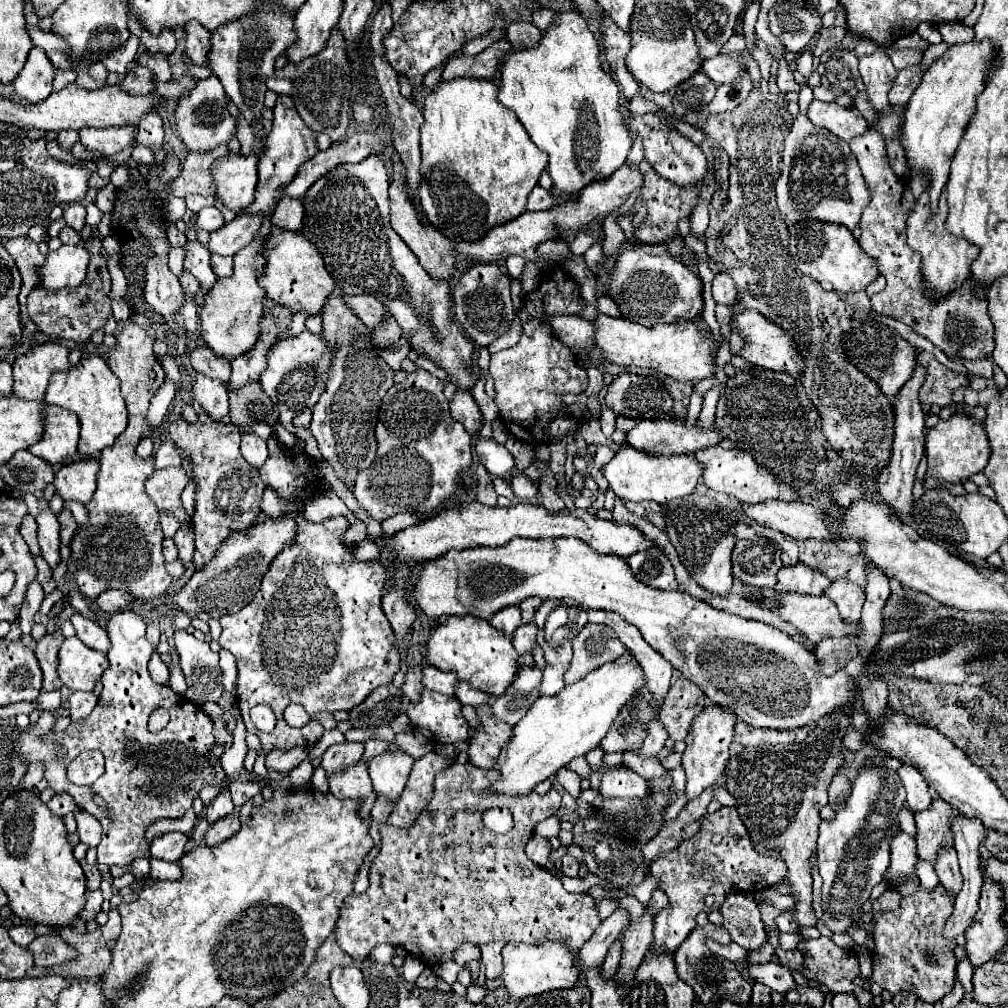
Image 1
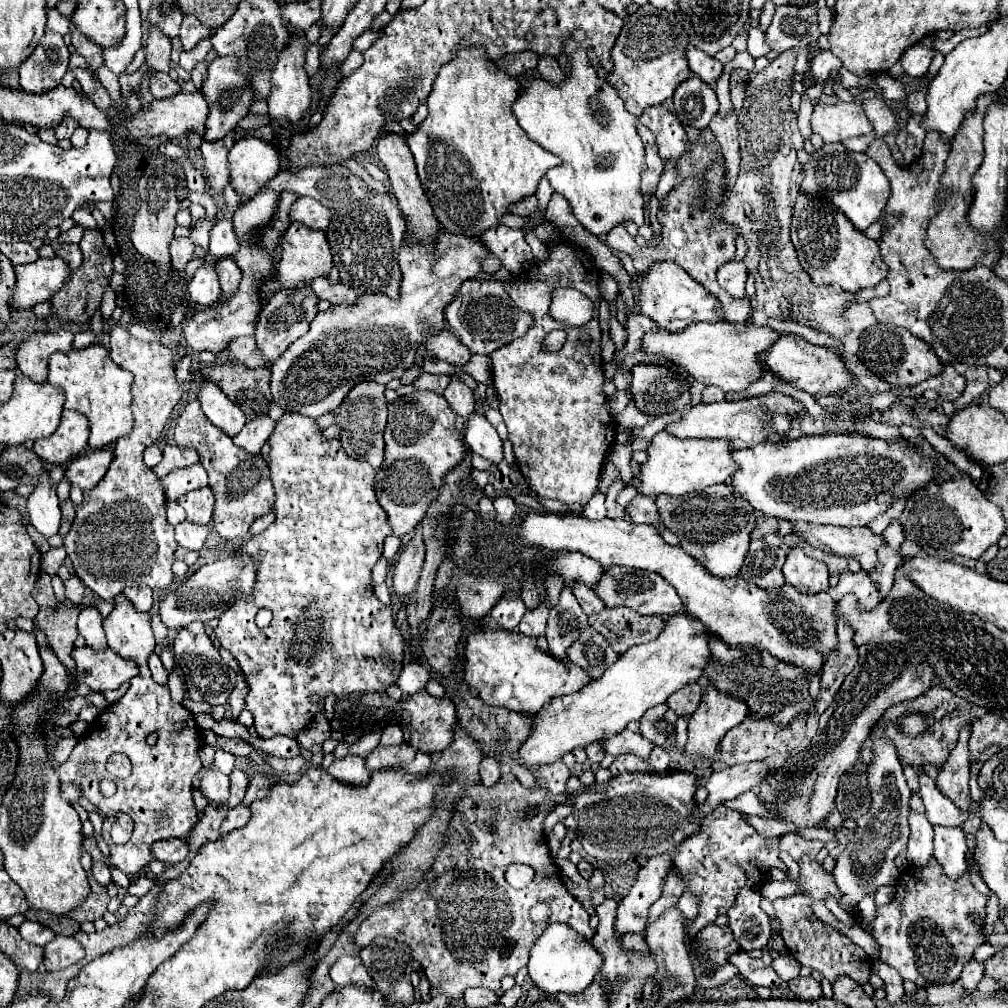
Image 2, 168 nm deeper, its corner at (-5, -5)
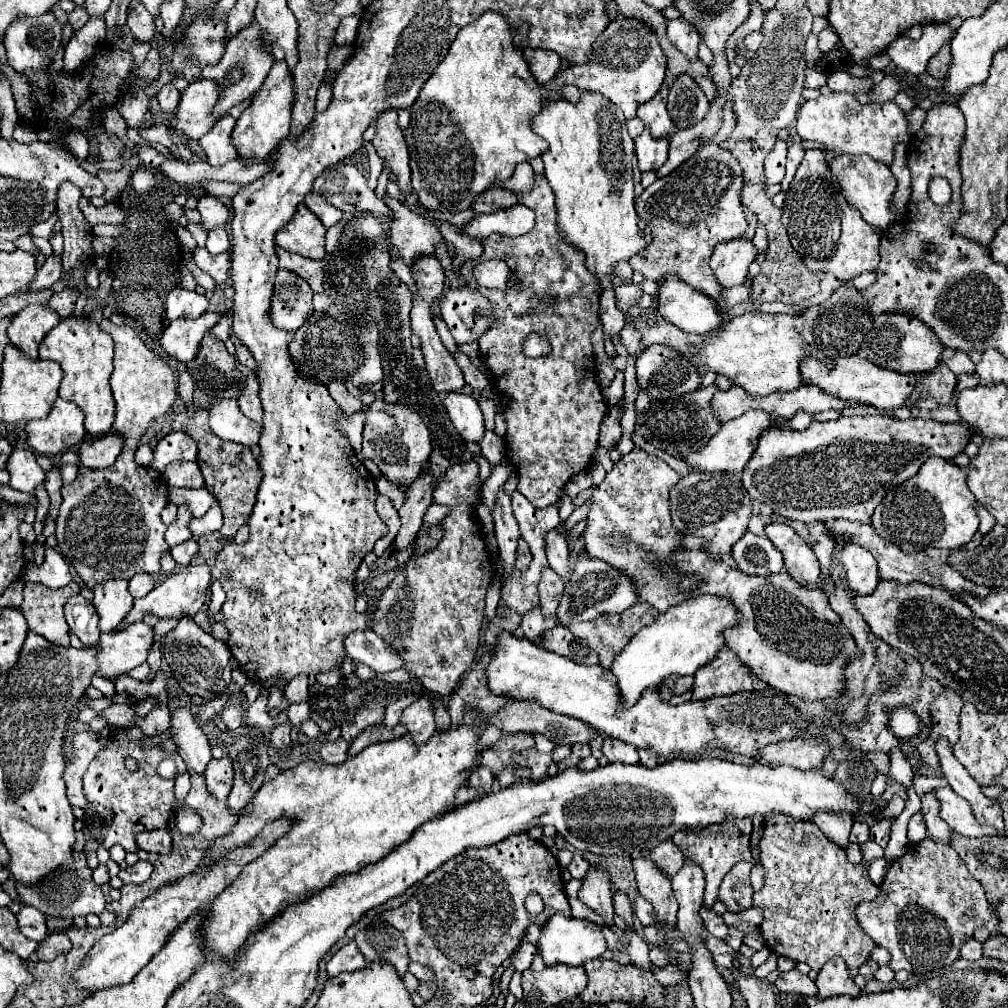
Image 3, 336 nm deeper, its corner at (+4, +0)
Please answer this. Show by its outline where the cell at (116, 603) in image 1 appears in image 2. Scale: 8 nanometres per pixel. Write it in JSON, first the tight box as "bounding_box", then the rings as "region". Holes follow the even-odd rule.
{"bounding_box":[125,586,153,612],"region":[[[149,586],[141,588],[125,588],[125,598],[137,608],[137,612],[149,612],[153,606],[153,590]]]}

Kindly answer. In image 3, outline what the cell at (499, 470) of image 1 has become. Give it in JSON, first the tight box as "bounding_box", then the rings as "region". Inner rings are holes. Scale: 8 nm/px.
{"bounding_box":[444,391,484,443],"region":[[[462,391],[448,393],[444,397],[444,407],[464,441],[478,443],[482,439],[484,419],[482,419],[480,405],[476,403],[476,399],[472,395],[466,395]]]}

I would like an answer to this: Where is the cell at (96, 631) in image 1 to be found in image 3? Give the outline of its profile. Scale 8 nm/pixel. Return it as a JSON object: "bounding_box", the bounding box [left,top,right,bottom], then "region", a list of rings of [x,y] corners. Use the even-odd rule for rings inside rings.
{"bounding_box":[66,595,100,645],"region":[[[74,595],[68,599],[66,607],[66,621],[70,631],[84,643],[84,645],[96,645],[100,637],[98,629],[98,615],[90,601],[86,601],[82,595]]]}

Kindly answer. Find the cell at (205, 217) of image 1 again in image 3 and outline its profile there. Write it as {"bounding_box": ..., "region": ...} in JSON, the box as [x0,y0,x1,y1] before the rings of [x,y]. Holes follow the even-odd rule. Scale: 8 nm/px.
{"bounding_box":[206,227,230,255],"region":[[[214,227],[208,231],[208,241],[206,241],[206,247],[212,255],[220,255],[220,253],[226,253],[230,251],[230,235],[224,227]]]}

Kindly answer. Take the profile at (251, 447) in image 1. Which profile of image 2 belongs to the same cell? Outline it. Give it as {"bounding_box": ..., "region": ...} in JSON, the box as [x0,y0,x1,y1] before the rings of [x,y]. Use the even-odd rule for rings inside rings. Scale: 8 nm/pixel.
{"bounding_box":[233,416,275,456],"region":[[[257,416],[255,420],[245,424],[245,428],[233,438],[233,442],[245,448],[247,452],[251,452],[253,456],[259,456],[261,446],[267,442],[273,428],[275,428],[275,422],[269,416]]]}

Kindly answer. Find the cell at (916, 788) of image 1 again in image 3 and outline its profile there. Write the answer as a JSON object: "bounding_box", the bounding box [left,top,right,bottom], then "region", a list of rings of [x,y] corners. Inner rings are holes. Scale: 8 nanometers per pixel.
{"bounding_box":[936,787,996,837],"region":[[[950,787],[936,789],[936,797],[940,799],[940,817],[960,835],[966,837],[996,837],[996,829],[982,825],[972,815],[972,807],[968,807],[966,799],[960,799]]]}

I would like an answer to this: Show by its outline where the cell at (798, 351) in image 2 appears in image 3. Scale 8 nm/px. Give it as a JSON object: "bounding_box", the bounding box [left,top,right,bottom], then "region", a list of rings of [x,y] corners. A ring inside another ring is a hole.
{"bounding_box":[802,355,918,409],"region":[[[858,355],[846,359],[830,359],[826,365],[816,359],[806,359],[802,363],[802,377],[808,385],[818,385],[828,395],[836,395],[838,399],[868,403],[880,409],[898,409],[910,405],[910,393],[918,383],[916,375],[904,375],[898,371],[876,367],[872,361],[862,359]]]}

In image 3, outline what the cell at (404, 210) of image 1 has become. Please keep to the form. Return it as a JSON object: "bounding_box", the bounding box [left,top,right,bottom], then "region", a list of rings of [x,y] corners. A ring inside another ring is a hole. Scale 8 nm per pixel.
{"bounding_box":[372,111,410,195],"region":[[[384,111],[384,115],[378,115],[374,119],[376,135],[372,139],[376,151],[380,153],[386,167],[390,167],[392,175],[396,177],[396,183],[400,191],[406,195],[410,187],[410,165],[408,165],[408,147],[406,139],[396,123],[398,111]]]}

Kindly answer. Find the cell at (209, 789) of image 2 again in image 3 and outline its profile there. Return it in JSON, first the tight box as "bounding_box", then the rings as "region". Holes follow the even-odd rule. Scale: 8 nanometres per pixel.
{"bounding_box":[168,705,212,773],"region":[[[180,705],[172,707],[170,717],[172,717],[172,721],[170,721],[168,733],[172,733],[178,755],[186,761],[188,771],[204,773],[206,765],[212,759],[210,743],[208,743],[204,731],[194,721],[188,707],[180,707]],[[184,713],[188,713],[188,715],[184,717]]]}

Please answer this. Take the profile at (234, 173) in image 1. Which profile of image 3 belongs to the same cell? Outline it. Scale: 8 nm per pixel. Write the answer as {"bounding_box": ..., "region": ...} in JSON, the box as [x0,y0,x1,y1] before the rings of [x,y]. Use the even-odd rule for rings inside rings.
{"bounding_box":[232,63,294,163],"region":[[[274,63],[268,77],[264,79],[260,91],[252,97],[250,107],[240,115],[234,131],[232,141],[240,153],[240,159],[248,159],[250,163],[268,159],[270,153],[280,145],[280,139],[288,135],[290,119],[292,119],[292,99],[294,99],[294,83],[292,83],[292,71],[288,71],[288,65]]]}

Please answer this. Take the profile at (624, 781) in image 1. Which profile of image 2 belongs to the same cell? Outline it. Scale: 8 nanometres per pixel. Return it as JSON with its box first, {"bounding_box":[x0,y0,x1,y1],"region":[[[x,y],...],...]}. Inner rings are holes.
{"bounding_box":[609,754,651,776],"region":[[[629,754],[629,756],[617,756],[609,770],[611,770],[613,776],[619,776],[623,772],[651,772],[649,770],[649,762],[633,756],[633,754]]]}

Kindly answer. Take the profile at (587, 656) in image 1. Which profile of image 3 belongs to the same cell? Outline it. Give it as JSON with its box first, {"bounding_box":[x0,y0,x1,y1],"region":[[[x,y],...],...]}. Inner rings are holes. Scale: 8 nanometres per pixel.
{"bounding_box":[542,625,598,665],"region":[[[556,625],[554,629],[544,631],[542,633],[542,645],[544,645],[544,649],[548,649],[556,655],[572,659],[574,663],[586,663],[586,665],[598,663],[596,653],[592,649],[588,649],[588,645],[582,639],[574,637],[570,633],[570,629],[566,629],[562,625]]]}

